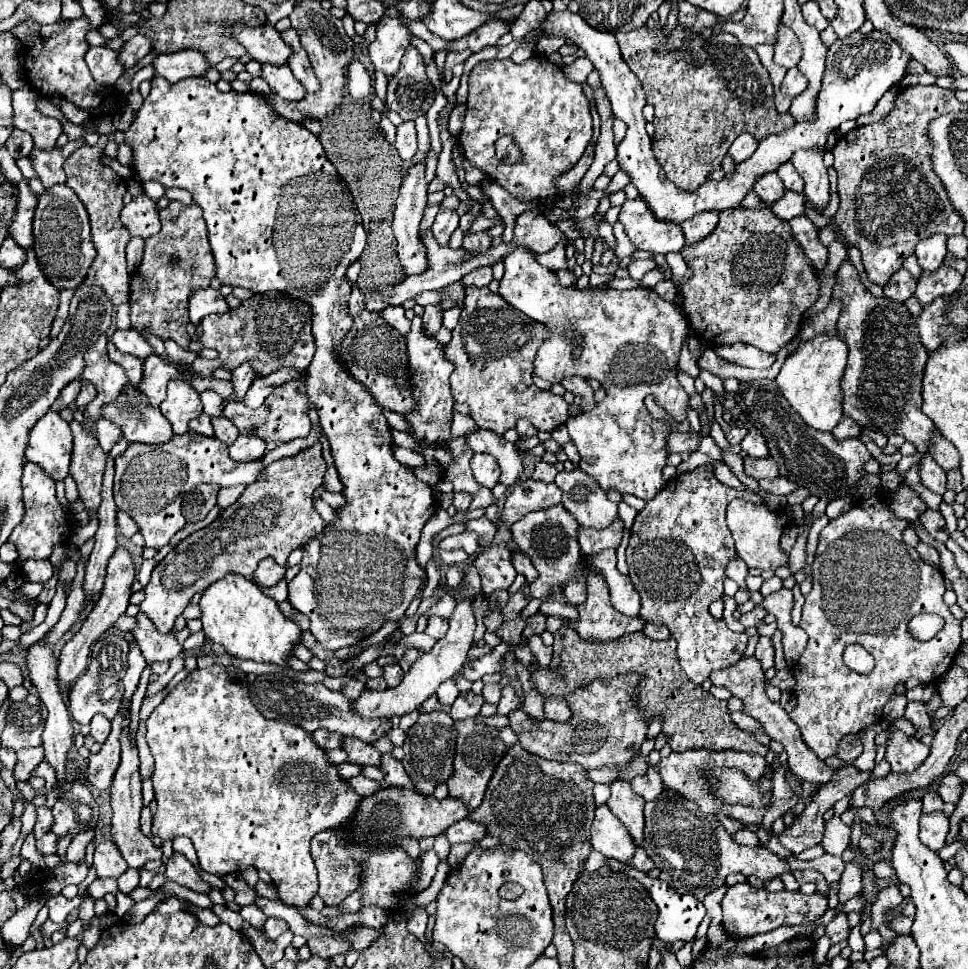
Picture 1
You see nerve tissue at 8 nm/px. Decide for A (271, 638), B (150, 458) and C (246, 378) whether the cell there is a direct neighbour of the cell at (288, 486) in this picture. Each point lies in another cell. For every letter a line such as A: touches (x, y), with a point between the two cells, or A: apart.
A: touches (224, 576)
B: touches (258, 477)
C: apart

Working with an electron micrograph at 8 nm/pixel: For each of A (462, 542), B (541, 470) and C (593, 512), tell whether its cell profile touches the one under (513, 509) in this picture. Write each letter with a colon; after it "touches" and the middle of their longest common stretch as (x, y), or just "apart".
A: apart
B: touches (542, 480)
C: touches (560, 489)

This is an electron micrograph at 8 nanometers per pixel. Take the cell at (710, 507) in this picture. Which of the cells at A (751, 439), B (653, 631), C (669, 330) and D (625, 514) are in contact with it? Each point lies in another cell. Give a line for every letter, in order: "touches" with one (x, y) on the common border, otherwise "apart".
A: apart
B: touches (662, 625)
C: touches (655, 493)
D: touches (633, 521)

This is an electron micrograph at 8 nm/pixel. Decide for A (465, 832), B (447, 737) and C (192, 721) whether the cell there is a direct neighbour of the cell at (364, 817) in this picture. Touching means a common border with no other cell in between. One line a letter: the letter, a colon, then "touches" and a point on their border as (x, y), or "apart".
A: touches (453, 823)
B: touches (422, 792)
C: touches (326, 830)

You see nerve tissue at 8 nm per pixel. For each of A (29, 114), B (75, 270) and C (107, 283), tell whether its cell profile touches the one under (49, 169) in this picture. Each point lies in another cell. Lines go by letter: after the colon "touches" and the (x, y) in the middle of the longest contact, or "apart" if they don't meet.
A: touches (44, 148)
B: touches (55, 184)
C: touches (65, 161)

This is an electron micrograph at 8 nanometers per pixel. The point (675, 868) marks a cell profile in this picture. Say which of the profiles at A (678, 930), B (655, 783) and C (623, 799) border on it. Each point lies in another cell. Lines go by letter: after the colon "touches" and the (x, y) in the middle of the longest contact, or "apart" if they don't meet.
A: touches (678, 889)
B: touches (657, 797)
C: touches (644, 823)

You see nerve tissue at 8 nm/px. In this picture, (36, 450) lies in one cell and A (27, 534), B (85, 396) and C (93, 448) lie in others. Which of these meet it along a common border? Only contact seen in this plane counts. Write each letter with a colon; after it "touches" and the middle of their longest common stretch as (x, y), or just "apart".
A: touches (41, 468)
B: apart
C: touches (71, 447)

